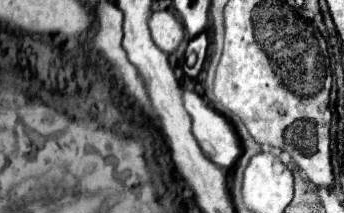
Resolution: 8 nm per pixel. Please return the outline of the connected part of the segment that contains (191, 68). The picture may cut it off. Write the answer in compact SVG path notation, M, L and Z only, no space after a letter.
M201 32L199 36L195 36L189 42L187 52L185 52L185 66L183 66L183 72L189 78L197 78L197 74L201 72L203 62L205 62L205 54L207 54L207 46L209 46L207 32Z

